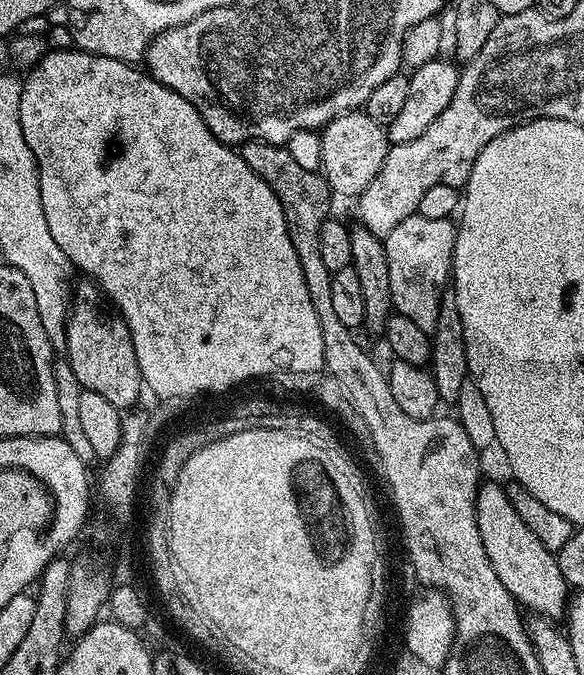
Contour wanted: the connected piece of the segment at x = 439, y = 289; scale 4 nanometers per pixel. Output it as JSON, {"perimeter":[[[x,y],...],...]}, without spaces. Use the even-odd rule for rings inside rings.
{"perimeter":[[[419,214],[398,222],[390,234],[383,237],[386,250],[386,266],[390,266],[390,298],[392,307],[399,315],[411,318],[424,332],[431,334],[434,322],[438,322],[438,306],[450,284],[452,251],[456,245],[457,225],[449,218],[431,219]]]}

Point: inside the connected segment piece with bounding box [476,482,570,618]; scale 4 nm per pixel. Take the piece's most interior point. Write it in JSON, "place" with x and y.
{"place":[531,574]}

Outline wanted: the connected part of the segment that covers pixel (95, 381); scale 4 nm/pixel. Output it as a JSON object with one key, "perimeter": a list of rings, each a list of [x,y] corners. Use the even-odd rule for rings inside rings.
{"perimeter":[[[88,278],[81,281],[71,293],[64,331],[68,365],[78,377],[81,389],[102,394],[102,398],[106,398],[106,402],[114,402],[116,408],[131,409],[135,405],[132,403],[142,393],[142,381],[138,358],[134,358],[134,342],[130,338],[130,330],[99,284]]]}

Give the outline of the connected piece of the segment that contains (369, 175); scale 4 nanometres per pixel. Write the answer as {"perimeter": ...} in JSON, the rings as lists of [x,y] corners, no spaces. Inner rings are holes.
{"perimeter":[[[363,110],[347,112],[325,124],[320,132],[322,142],[322,175],[337,197],[359,198],[374,182],[390,147],[385,125],[374,122]]]}

